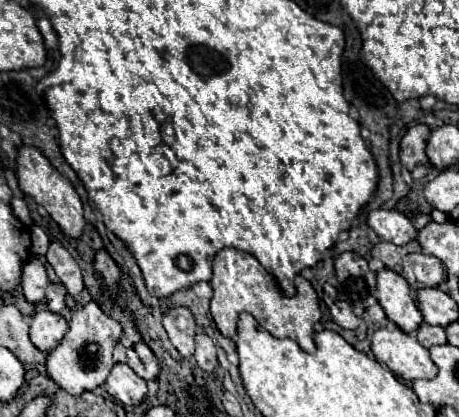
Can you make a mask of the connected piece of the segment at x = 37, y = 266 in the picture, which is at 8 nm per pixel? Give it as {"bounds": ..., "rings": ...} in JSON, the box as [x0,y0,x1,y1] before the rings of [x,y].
{"bounds":[21,257,49,303],"rings":[[[37,257],[35,263],[25,263],[25,267],[23,267],[21,287],[23,287],[25,299],[31,303],[45,301],[45,287],[49,283],[49,279],[47,279],[47,271],[45,271],[43,263],[45,263],[45,259]]]}

